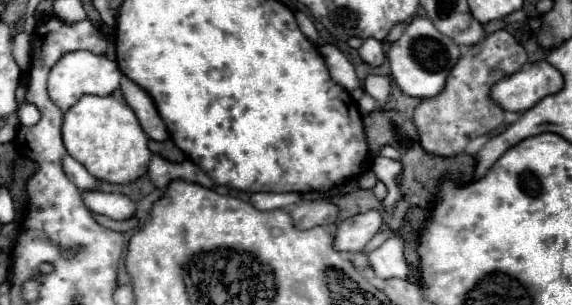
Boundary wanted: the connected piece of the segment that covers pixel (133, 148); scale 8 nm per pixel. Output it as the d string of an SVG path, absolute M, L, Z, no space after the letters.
M84 95L64 113L62 139L66 151L80 161L90 175L108 183L132 183L146 175L150 163L148 137L134 111L124 101L112 97Z

